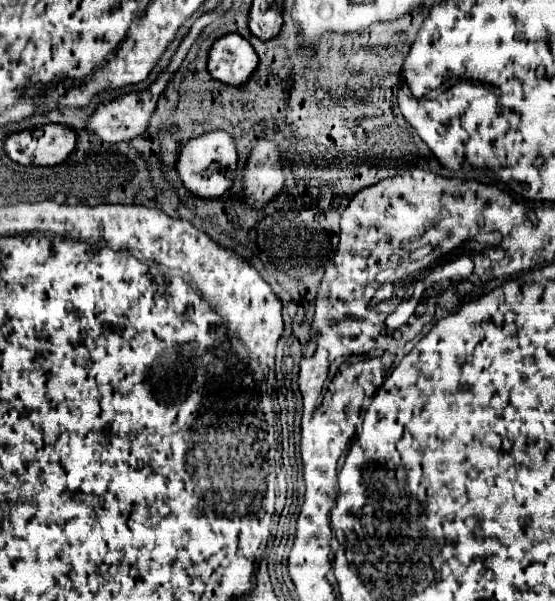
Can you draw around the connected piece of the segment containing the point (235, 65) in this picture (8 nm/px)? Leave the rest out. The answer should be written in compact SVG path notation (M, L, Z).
M227 34L217 40L209 52L209 72L223 84L243 86L259 68L259 56L239 34Z

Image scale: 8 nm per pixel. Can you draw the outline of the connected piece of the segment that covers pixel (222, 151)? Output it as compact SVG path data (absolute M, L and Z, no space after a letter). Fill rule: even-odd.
M213 130L199 138L193 138L185 144L181 150L181 156L177 160L177 172L185 184L185 188L199 198L219 198L223 196L233 180L237 170L237 146L229 132L225 130Z

